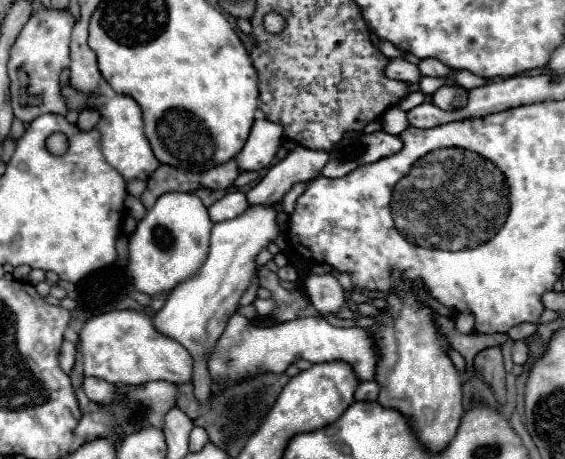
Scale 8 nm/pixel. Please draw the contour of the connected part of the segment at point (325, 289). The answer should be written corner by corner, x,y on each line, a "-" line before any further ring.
308,275
304,279
304,289
322,317
340,313
346,303
346,293
334,275

